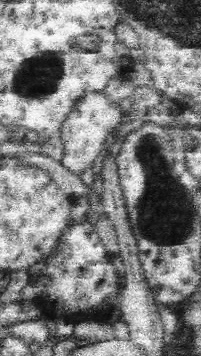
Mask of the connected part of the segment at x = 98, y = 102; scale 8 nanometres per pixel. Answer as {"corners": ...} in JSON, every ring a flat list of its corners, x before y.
{"corners":[[84,90,80,98,68,110,68,116,61,124,61,135,64,141,63,159,61,163,76,174,90,167,94,159,104,151,104,142,108,135,120,125,123,111,117,102,114,102,102,90]]}

